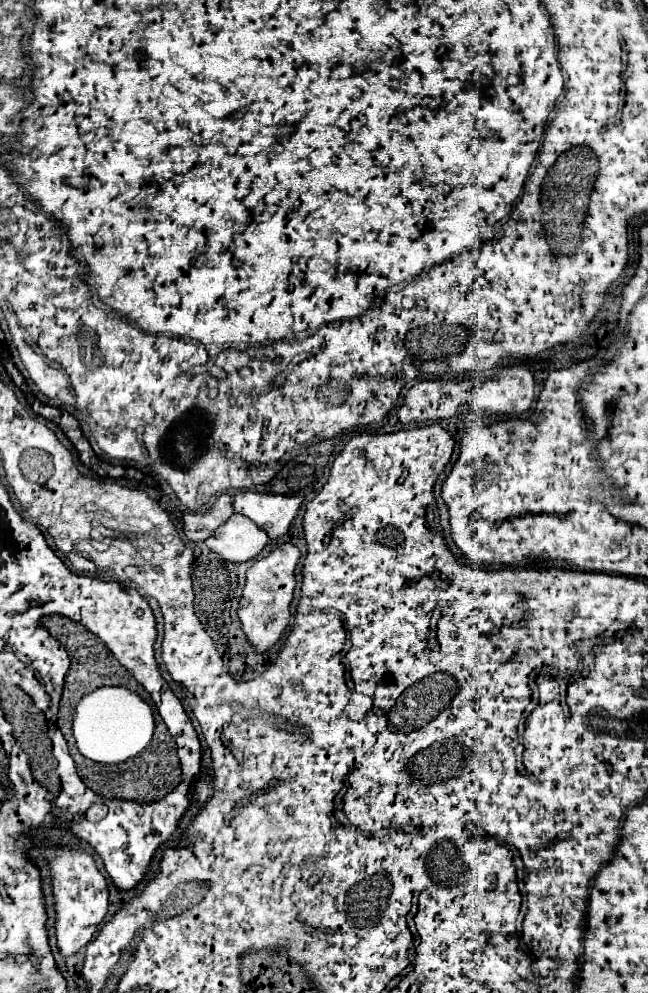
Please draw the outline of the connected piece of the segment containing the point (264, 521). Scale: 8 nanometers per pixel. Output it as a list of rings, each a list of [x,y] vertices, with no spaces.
[[[238,492],[234,496],[234,510],[264,528],[272,540],[278,540],[288,532],[300,504],[302,498],[286,494]]]

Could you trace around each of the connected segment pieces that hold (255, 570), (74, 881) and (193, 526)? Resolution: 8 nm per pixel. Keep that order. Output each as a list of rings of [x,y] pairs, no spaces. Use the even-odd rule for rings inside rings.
[[[280,544],[268,556],[256,560],[254,566],[246,572],[246,586],[238,606],[238,618],[242,622],[242,630],[248,642],[254,646],[258,654],[270,654],[270,650],[282,642],[290,626],[292,618],[290,604],[294,600],[294,588],[296,588],[294,570],[298,562],[300,562],[300,550],[294,544]]]
[[[46,850],[46,856],[50,858],[54,876],[52,886],[56,896],[56,940],[60,952],[64,956],[72,956],[92,940],[98,924],[104,920],[108,912],[106,878],[98,872],[92,856],[86,852]]]
[[[222,494],[216,500],[216,504],[214,504],[214,508],[210,512],[206,512],[206,514],[190,514],[190,512],[186,512],[184,514],[184,534],[192,542],[204,542],[232,514],[234,514],[234,510],[232,510],[232,496],[230,494]]]

